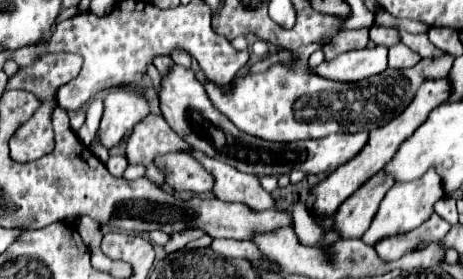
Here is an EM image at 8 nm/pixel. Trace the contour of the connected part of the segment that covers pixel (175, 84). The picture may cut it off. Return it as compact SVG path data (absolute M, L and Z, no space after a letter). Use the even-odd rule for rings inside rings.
M179 65L171 67L171 73L163 77L163 89L159 95L161 111L169 127L193 149L211 155L213 159L227 163L243 173L253 175L285 175L293 169L299 169L307 175L331 173L345 161L349 161L357 151L367 143L367 131L359 133L333 133L315 141L293 141L293 143L271 143L253 135L239 131L207 97L205 87L195 79L191 69L183 69Z

